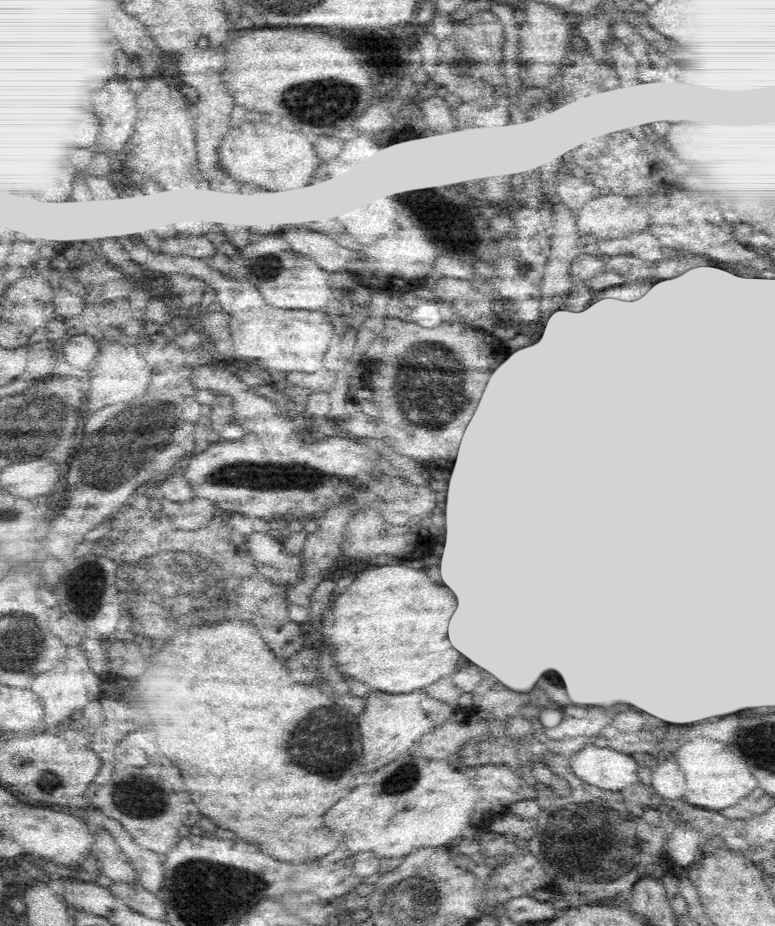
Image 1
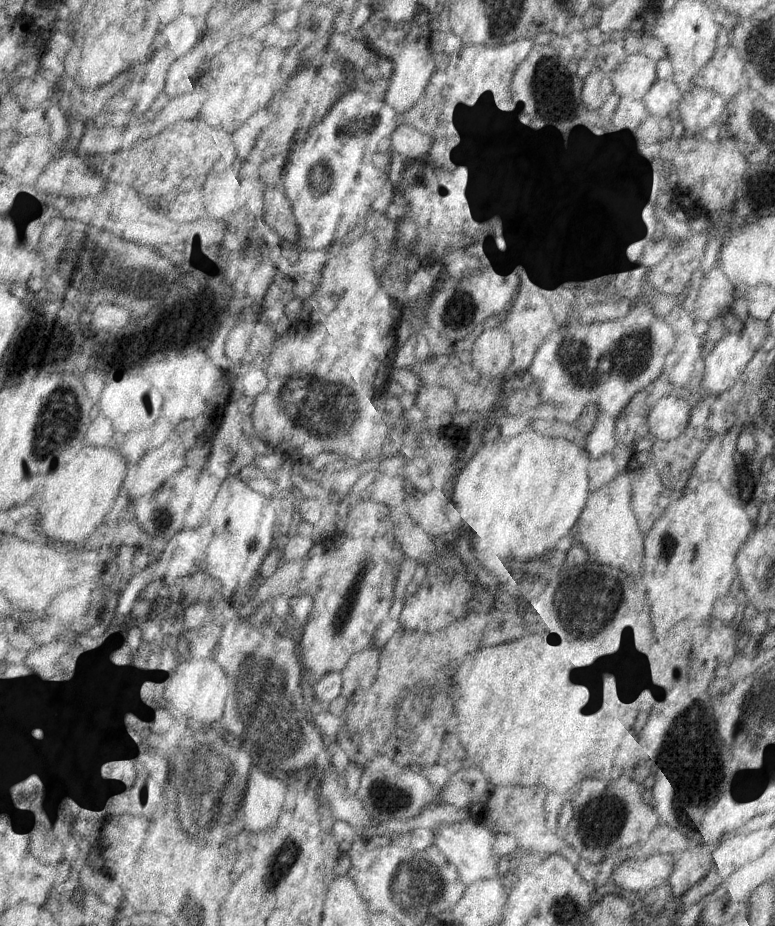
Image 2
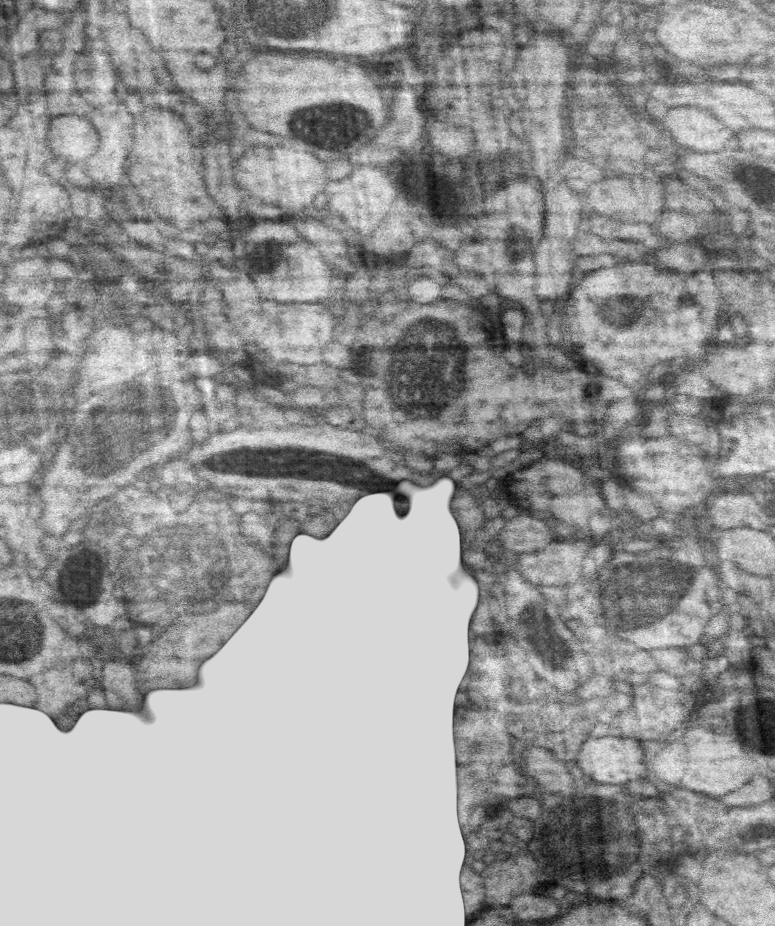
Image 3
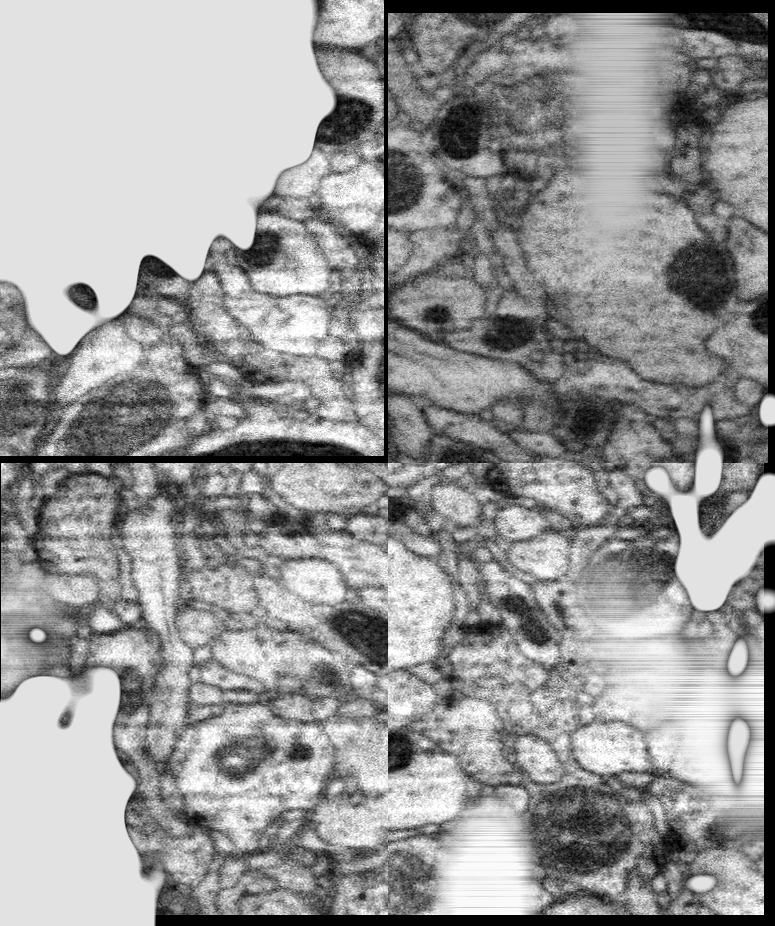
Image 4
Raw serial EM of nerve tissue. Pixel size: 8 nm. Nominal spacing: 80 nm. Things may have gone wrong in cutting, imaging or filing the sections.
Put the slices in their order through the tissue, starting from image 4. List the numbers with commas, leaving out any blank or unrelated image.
4, 3, 1, 2

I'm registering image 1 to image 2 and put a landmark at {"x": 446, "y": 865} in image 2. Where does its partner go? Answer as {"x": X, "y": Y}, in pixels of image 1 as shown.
{"x": 45, "y": 660}

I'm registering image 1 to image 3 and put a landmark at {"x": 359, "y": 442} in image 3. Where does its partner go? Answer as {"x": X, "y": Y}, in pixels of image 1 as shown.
{"x": 361, "y": 456}

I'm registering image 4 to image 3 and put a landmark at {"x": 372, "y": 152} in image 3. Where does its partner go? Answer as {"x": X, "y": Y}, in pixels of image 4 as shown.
{"x": 368, "y": 144}

